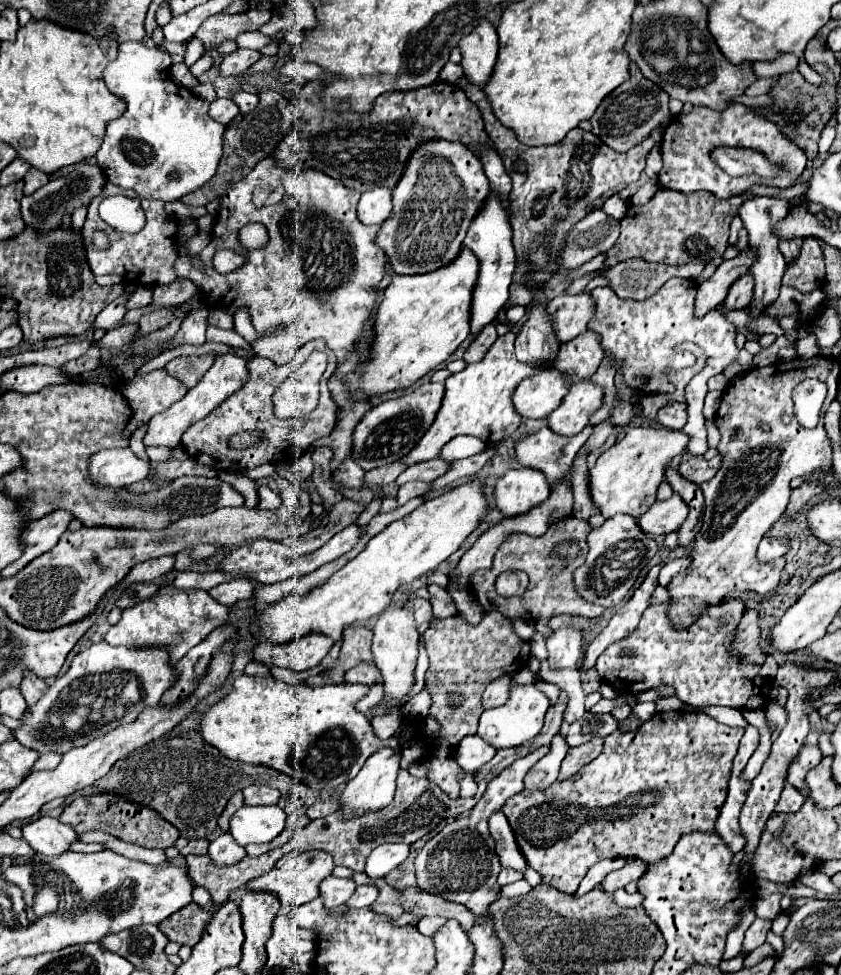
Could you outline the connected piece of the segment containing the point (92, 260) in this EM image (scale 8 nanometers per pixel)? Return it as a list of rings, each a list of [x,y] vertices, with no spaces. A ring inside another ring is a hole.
[[[110,184],[104,186],[104,192],[94,198],[90,204],[90,212],[86,216],[82,236],[86,240],[86,258],[96,276],[100,274],[120,274],[126,282],[134,282],[136,286],[158,286],[158,284],[170,284],[170,280],[176,280],[174,276],[174,260],[178,258],[178,252],[174,250],[174,238],[176,238],[176,218],[168,216],[164,210],[162,200],[142,200],[142,208],[146,212],[146,226],[138,234],[120,234],[112,230],[104,220],[98,216],[98,204],[107,195],[121,194],[130,198],[137,195],[133,190],[124,190]],[[104,230],[110,244],[106,250],[94,250],[94,232]]]

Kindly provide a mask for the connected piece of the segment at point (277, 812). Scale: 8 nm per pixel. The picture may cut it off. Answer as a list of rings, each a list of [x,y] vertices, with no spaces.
[[[242,806],[230,820],[230,834],[240,846],[272,842],[286,824],[286,814],[278,806]]]

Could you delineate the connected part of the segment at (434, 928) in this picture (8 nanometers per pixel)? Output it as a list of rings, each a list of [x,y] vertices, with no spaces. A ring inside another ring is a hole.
[[[425,916],[417,924],[418,931],[425,936],[433,936],[440,929],[447,919],[439,916]]]

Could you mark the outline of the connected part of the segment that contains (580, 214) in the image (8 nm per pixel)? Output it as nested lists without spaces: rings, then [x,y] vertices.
[[[468,82],[462,86],[466,96],[478,106],[486,134],[494,140],[498,154],[504,162],[508,176],[512,178],[512,192],[510,192],[510,222],[514,230],[514,248],[518,256],[518,268],[514,274],[514,282],[526,280],[524,266],[530,260],[536,268],[550,268],[556,270],[554,256],[558,256],[558,248],[562,248],[566,234],[570,228],[580,222],[592,208],[594,200],[600,198],[604,192],[616,186],[628,186],[636,182],[646,166],[646,156],[654,146],[660,146],[654,138],[649,136],[626,154],[618,154],[606,144],[598,142],[592,132],[584,132],[574,128],[566,134],[566,138],[554,146],[540,146],[530,148],[518,144],[514,132],[504,128],[486,100],[486,94],[476,84]]]

